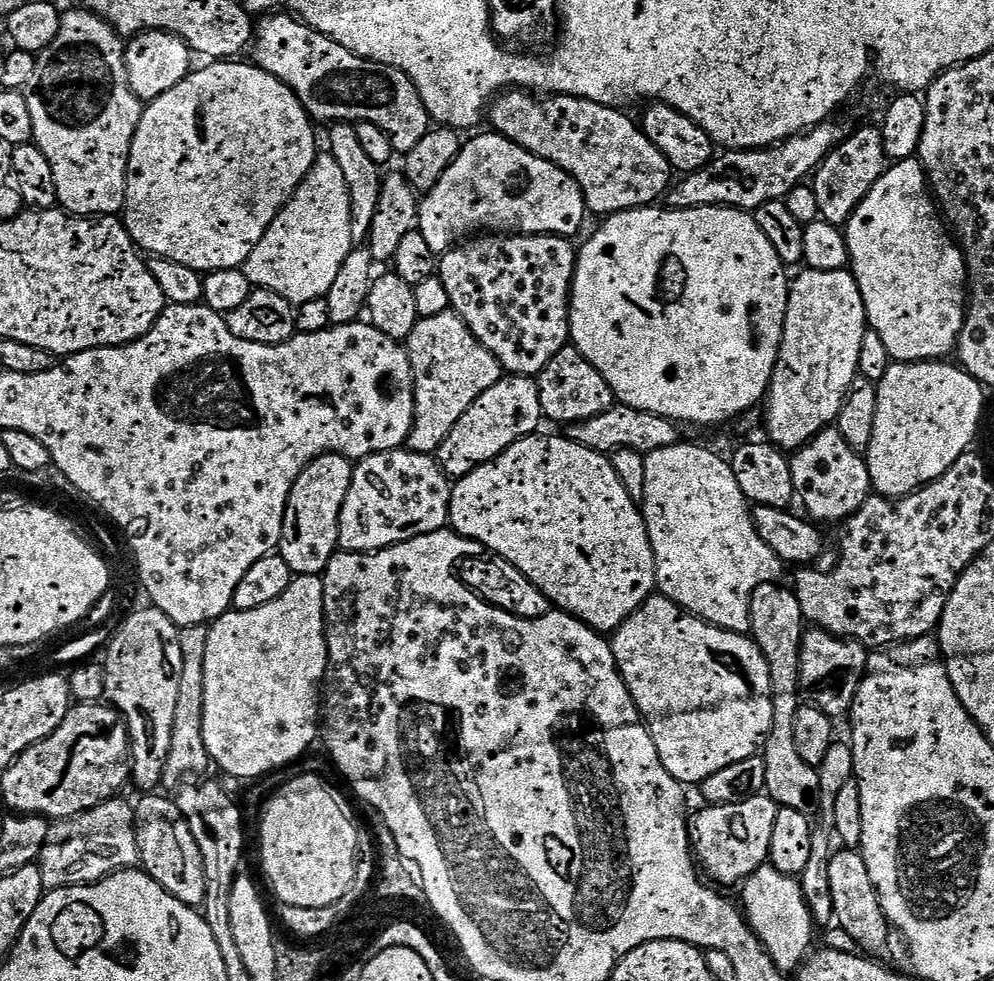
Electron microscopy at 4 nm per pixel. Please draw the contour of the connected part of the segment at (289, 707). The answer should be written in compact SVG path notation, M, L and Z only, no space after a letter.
M296 576L286 594L274 598L274 602L258 606L258 610L229 610L226 615L212 621L206 642L206 710L202 718L202 734L206 738L206 750L211 763L240 780L252 780L255 776L264 776L275 768L284 768L287 764L294 763L315 740L317 743L322 728L322 685L327 674L328 637L324 626L324 582L320 576Z

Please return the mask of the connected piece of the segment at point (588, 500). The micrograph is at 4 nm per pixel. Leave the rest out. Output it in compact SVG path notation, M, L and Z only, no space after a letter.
M560 434L560 436L540 435L525 436L524 439L514 442L501 456L478 466L473 472L453 483L450 514L448 515L451 531L458 533L459 536L465 536L467 540L476 540L489 553L506 558L506 562L510 562L515 568L522 570L522 574L526 574L526 578L530 578L530 582L534 582L534 586L538 586L538 590L542 590L542 594L546 594L553 609L567 612L569 616L578 618L595 632L611 634L622 626L622 622L626 622L626 618L630 618L630 614L634 614L634 610L642 607L657 591L658 553L654 547L653 537L644 521L641 505L630 498L626 486L622 486L618 474L614 474L612 461L605 453L590 450L586 446L568 439L564 434Z

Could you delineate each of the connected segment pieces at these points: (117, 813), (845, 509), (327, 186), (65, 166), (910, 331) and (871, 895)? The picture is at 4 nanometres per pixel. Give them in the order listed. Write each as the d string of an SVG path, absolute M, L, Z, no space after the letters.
M120 799L107 800L82 814L57 820L49 827L46 846L42 846L38 861L45 889L94 884L97 880L105 880L114 872L139 865L136 809L131 803L127 804Z
M835 426L822 430L813 440L795 449L788 465L794 478L794 490L801 501L804 499L803 511L821 525L839 525L849 520L873 495L867 459L852 449Z
M331 154L319 157L311 184L312 188L300 187L292 195L287 206L281 208L274 222L270 222L266 234L262 234L262 242L254 246L250 258L242 266L246 278L256 288L264 288L268 292L278 294L294 306L325 299L330 286L334 286L334 281L338 279L338 270L342 270L342 262L346 262L346 258L352 253L354 247L352 215L350 214L350 186L346 186L342 166L334 162Z
M87 10L65 11L60 17L58 38L36 56L34 78L30 78L26 92L30 118L34 118L32 138L54 166L59 207L73 216L116 216L124 211L130 146L145 110L130 84L125 49L120 33L102 17Z
M919 159L898 160L886 169L882 174L882 178L878 178L878 182L874 182L874 190L870 190L870 194L866 194L866 198L862 198L858 210L854 210L854 214L849 218L846 225L846 235L848 238L850 271L855 276L858 282L858 290L862 294L862 302L868 315L869 329L876 332L878 338L882 338L882 342L886 342L886 350L890 350L893 361L902 364L916 364L920 360L943 361L945 358L951 357L956 351L956 344L962 334L966 305L970 299L968 264L964 261L963 248L954 239L941 209L930 191L928 174L924 171L924 165L920 163Z
M833 851L830 862L830 891L833 894L835 923L857 944L855 947L864 954L880 954L888 948L894 937L894 929L880 905L880 896L876 892L874 882L870 878L870 870L866 870L866 862L859 851Z

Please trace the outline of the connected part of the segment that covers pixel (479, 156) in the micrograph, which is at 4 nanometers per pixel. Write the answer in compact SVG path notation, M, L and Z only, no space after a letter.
M487 131L473 140L465 139L458 158L450 162L446 174L438 178L429 192L423 193L418 227L430 250L437 254L449 252L457 244L477 234L575 237L575 232L583 226L584 216L586 217L584 195L576 179L566 174L566 170L554 166L554 162L545 156L530 154L530 150L518 146L499 132Z

